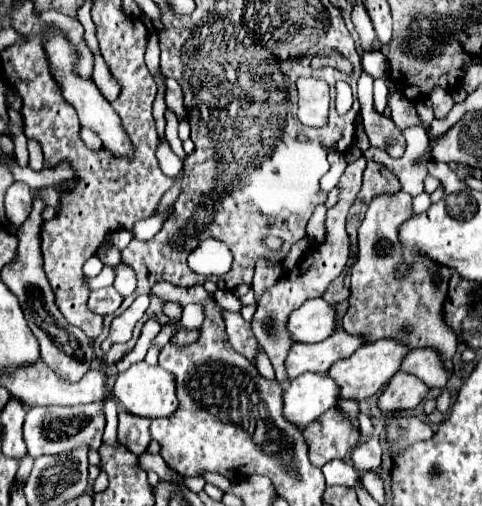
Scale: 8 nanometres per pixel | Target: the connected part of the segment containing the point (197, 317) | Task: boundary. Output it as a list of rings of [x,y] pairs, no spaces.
[[[192,303],[183,307],[180,324],[187,330],[200,328],[204,321],[204,310],[201,304]]]

